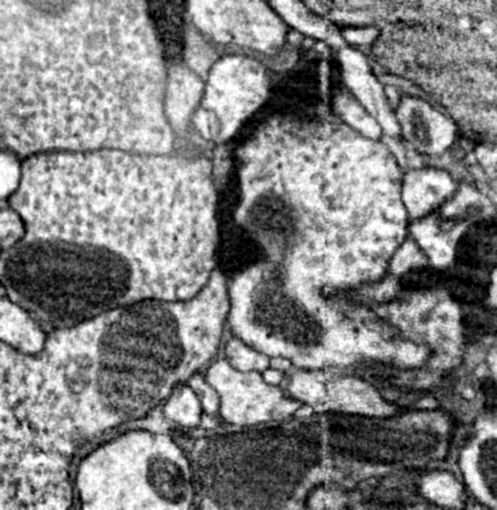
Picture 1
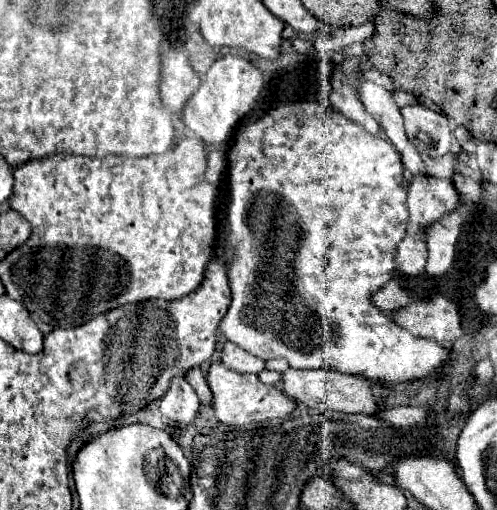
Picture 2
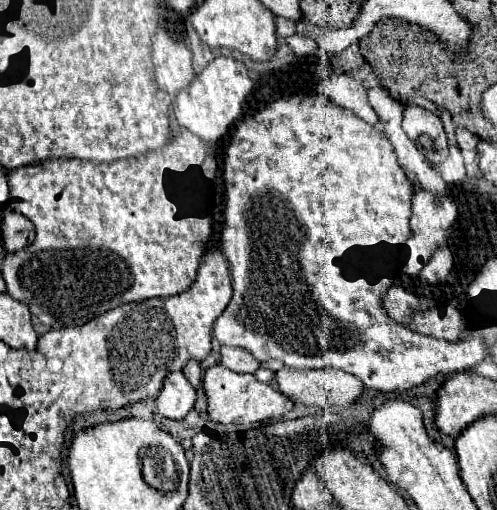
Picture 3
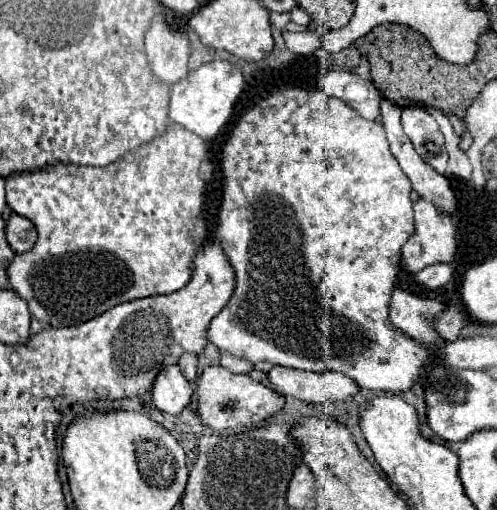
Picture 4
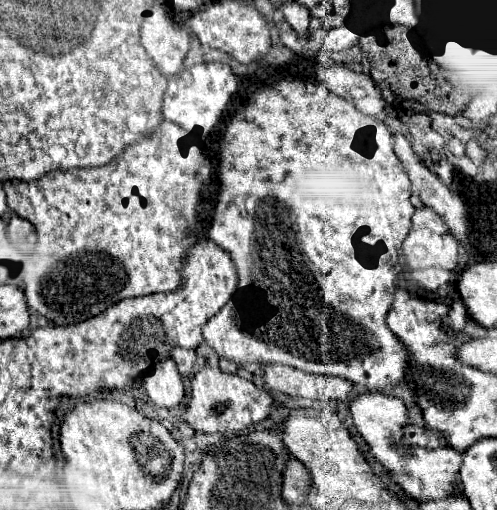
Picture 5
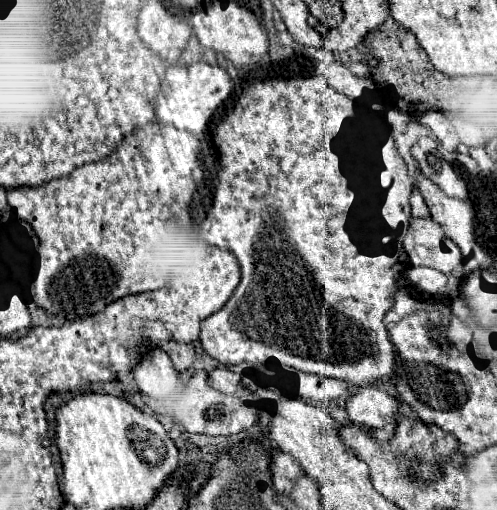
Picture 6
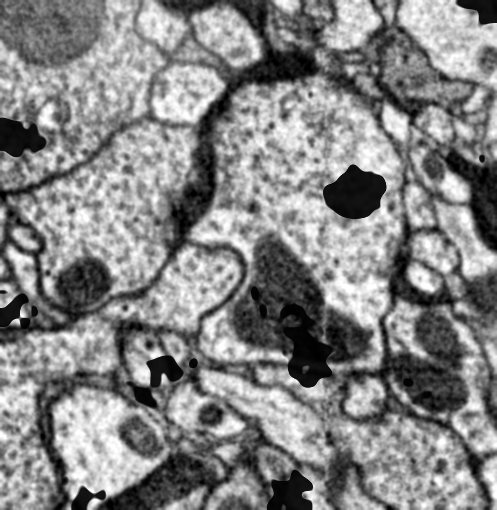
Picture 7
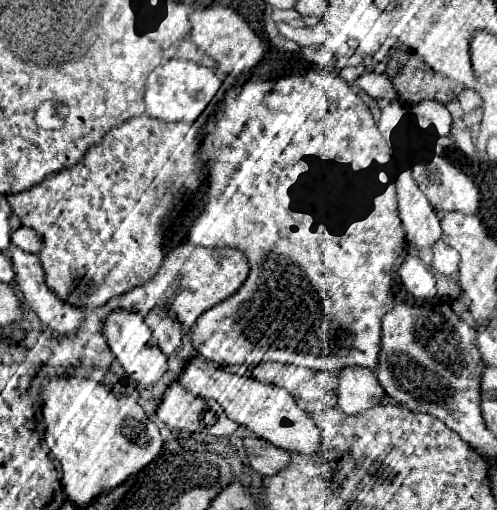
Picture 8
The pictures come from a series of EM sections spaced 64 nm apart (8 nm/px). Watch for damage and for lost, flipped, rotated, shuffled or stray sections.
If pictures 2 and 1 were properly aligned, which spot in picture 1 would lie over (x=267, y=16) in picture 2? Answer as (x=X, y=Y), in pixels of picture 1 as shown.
(x=267, y=16)

